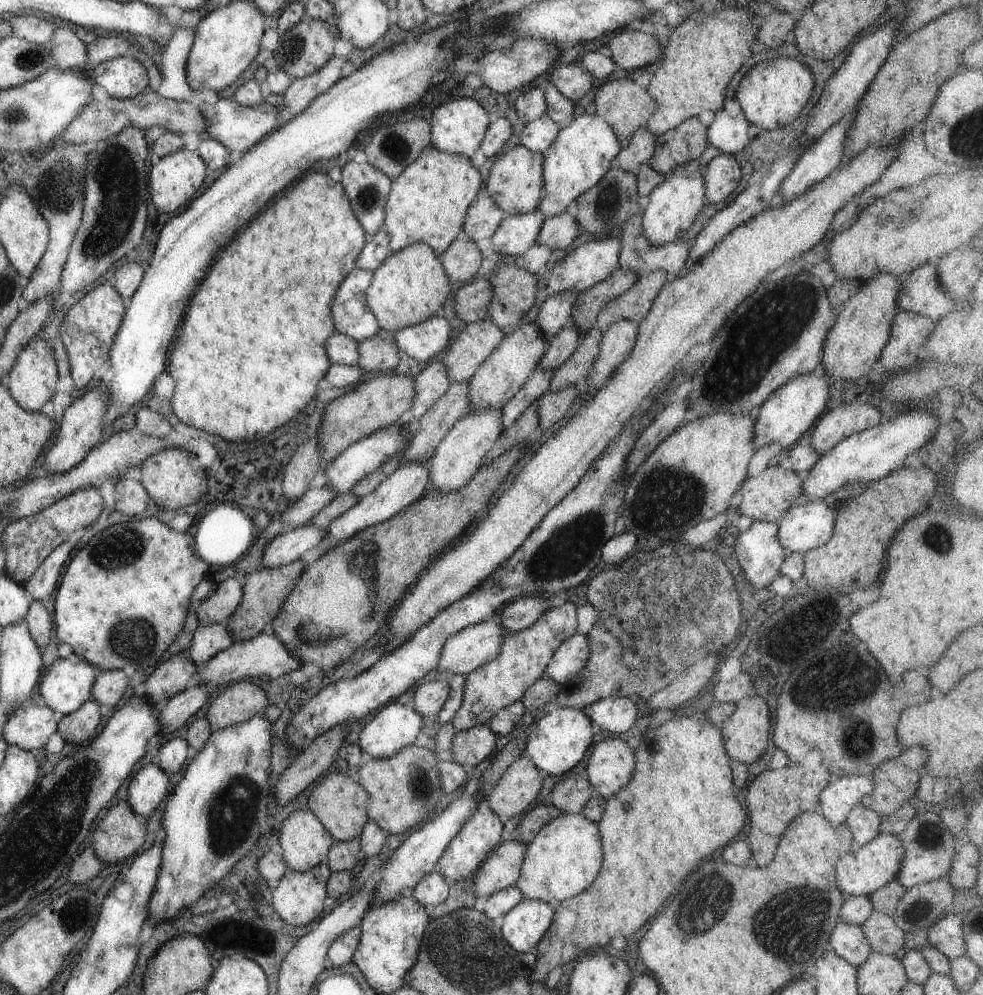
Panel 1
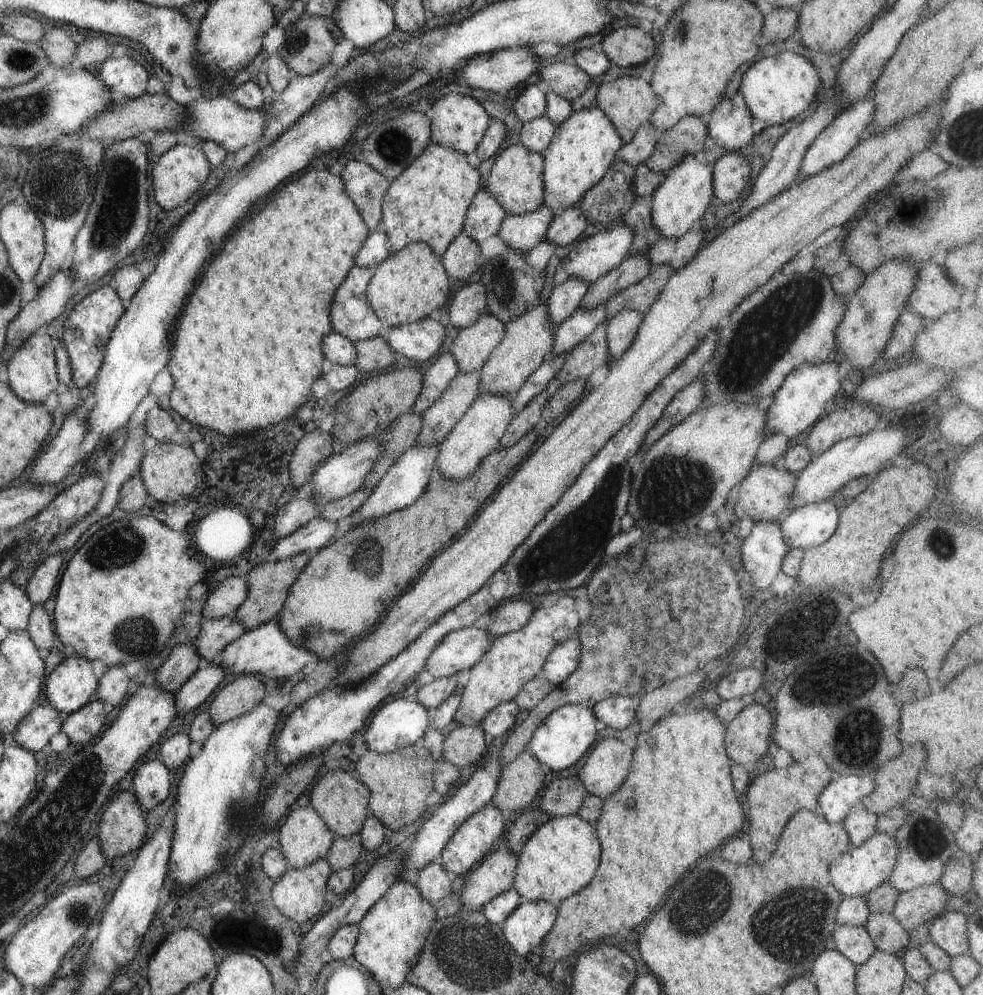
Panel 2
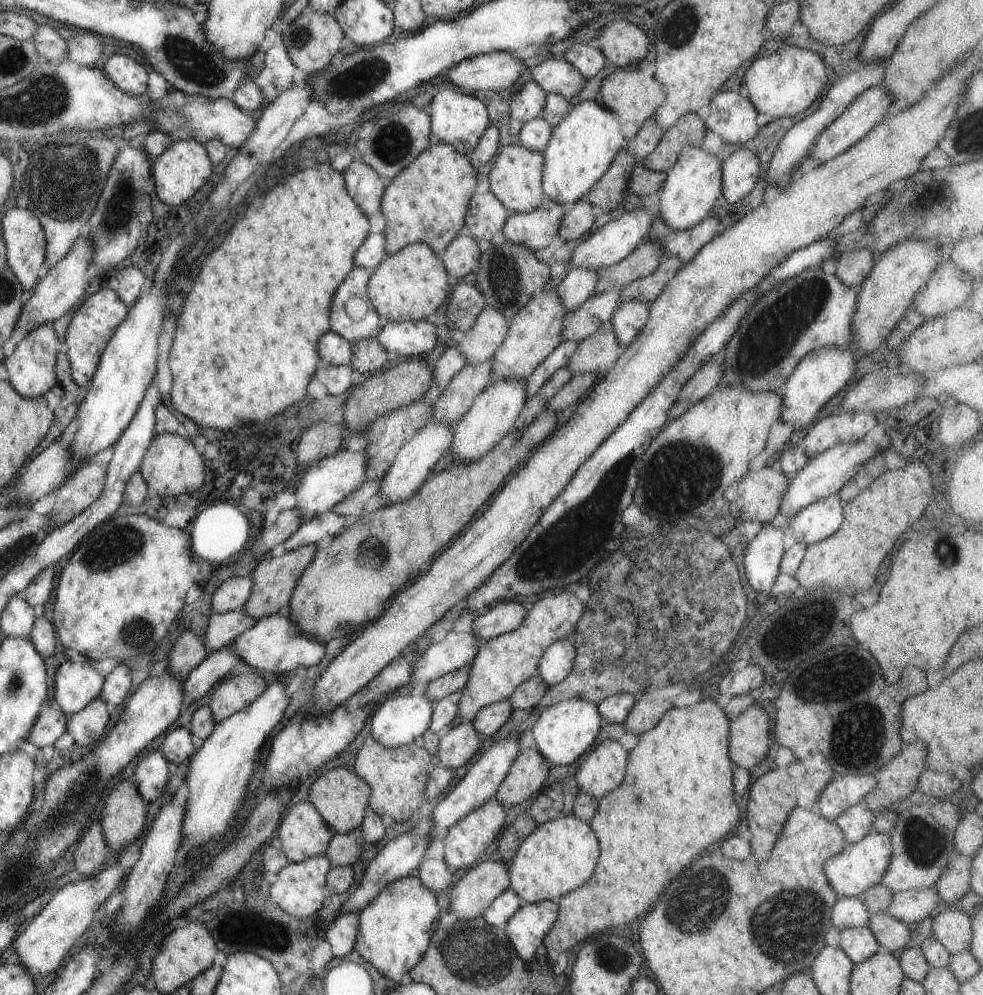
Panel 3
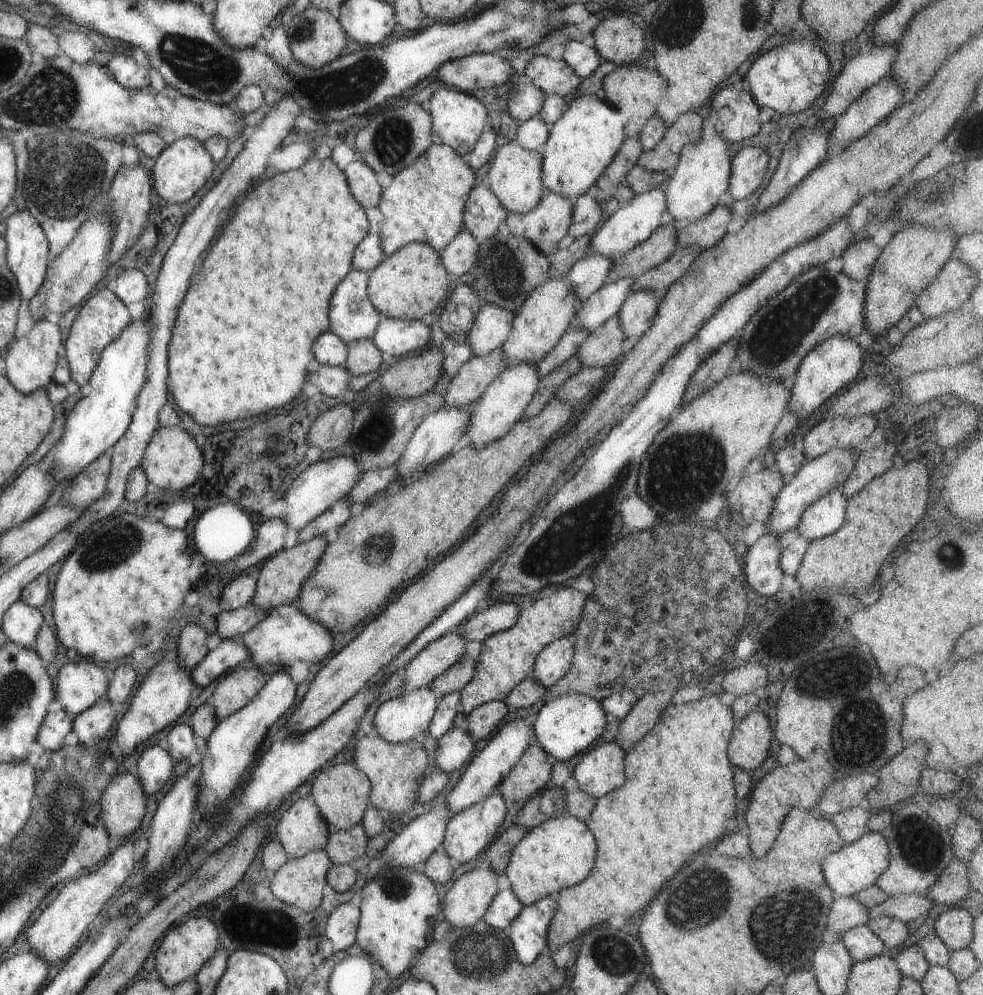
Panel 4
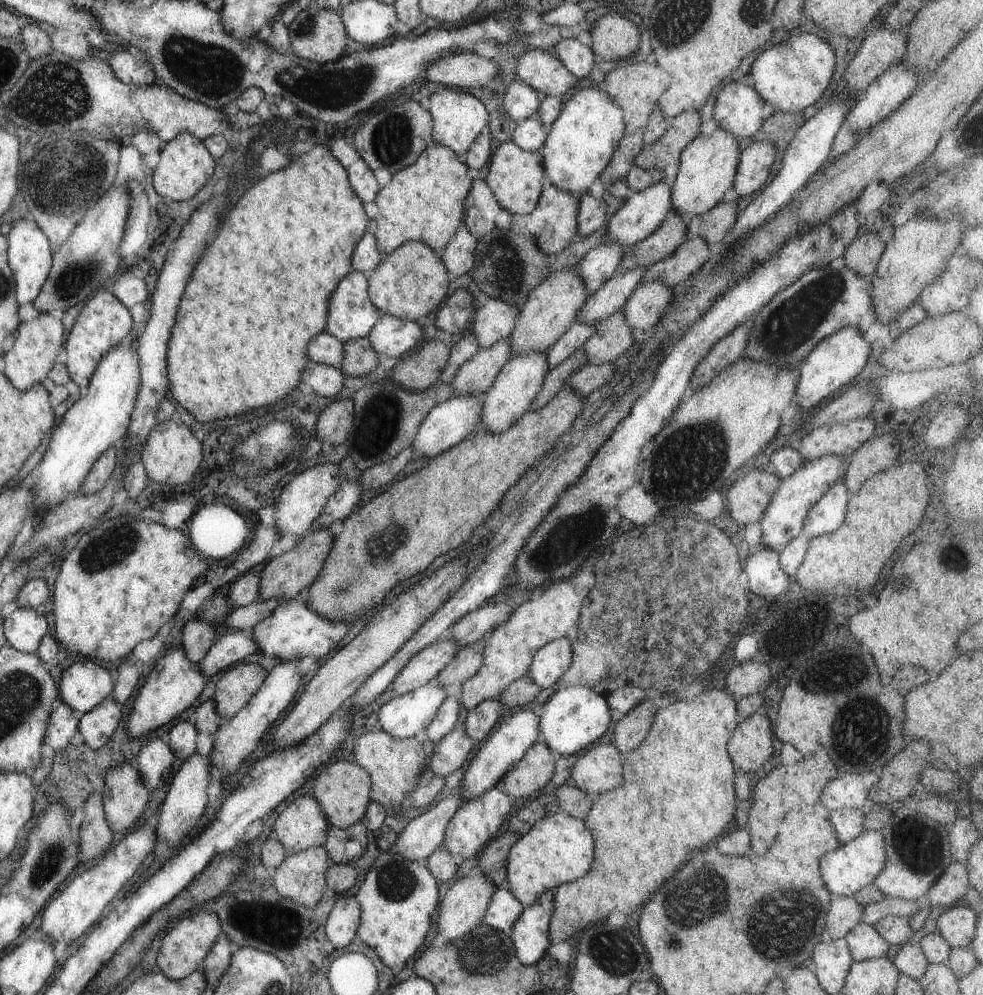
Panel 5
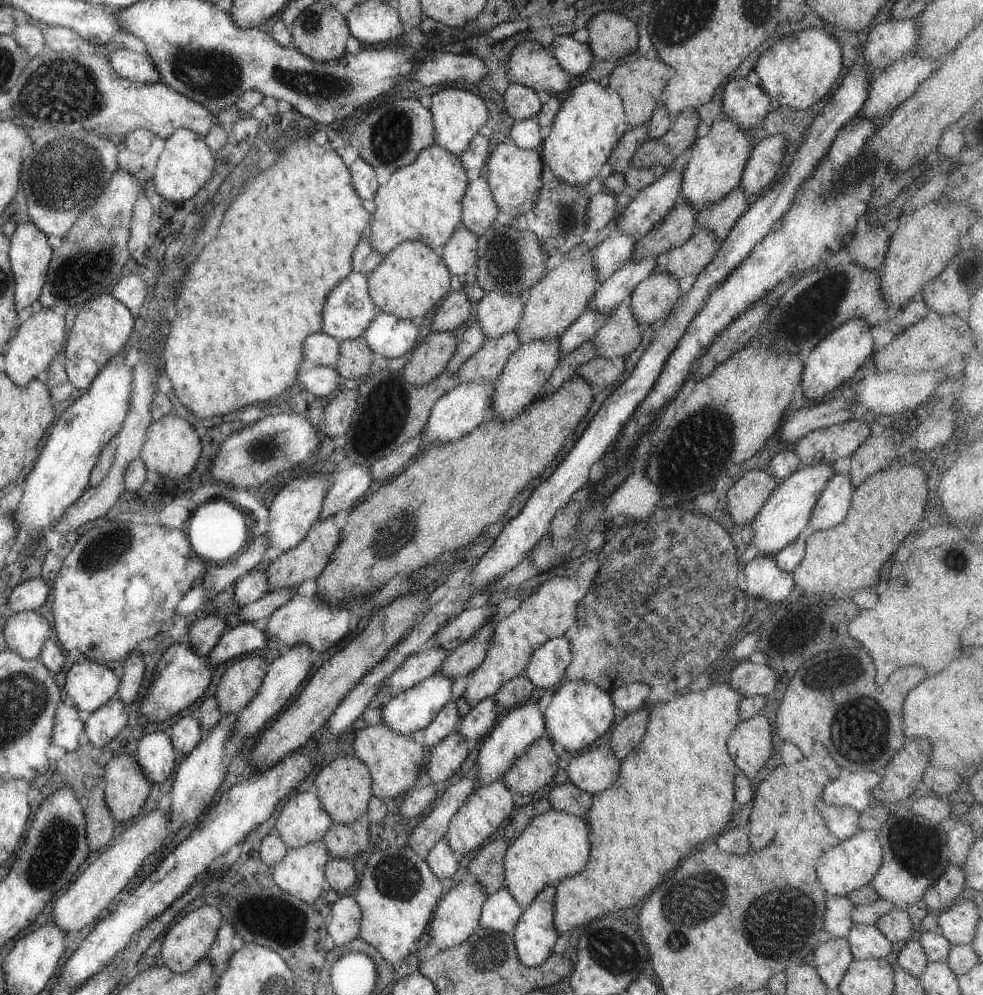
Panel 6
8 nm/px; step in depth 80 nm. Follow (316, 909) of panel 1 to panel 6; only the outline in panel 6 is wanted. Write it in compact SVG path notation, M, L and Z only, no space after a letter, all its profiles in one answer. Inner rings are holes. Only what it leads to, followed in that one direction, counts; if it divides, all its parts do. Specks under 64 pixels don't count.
M320 840L287 849L283 858L271 868L271 878L280 891L311 904L329 888L324 875L328 859L328 852Z

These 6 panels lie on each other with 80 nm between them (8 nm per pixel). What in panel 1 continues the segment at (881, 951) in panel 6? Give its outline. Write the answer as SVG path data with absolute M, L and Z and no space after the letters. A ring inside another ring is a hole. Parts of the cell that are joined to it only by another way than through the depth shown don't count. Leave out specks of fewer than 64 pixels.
M838 921L829 933L828 941L831 950L855 968L863 964L871 952L859 925Z

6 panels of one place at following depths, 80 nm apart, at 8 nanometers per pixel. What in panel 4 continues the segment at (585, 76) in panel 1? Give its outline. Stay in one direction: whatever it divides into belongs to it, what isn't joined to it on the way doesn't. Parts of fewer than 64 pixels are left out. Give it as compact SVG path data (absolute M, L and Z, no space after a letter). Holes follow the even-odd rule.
M546 55L533 56L525 68L523 68L525 78L535 86L539 88L539 91L545 95L558 95L561 97L569 96L571 92L575 91L575 88L581 84L581 78L577 74L573 73L573 70L563 62L563 60L551 60Z

